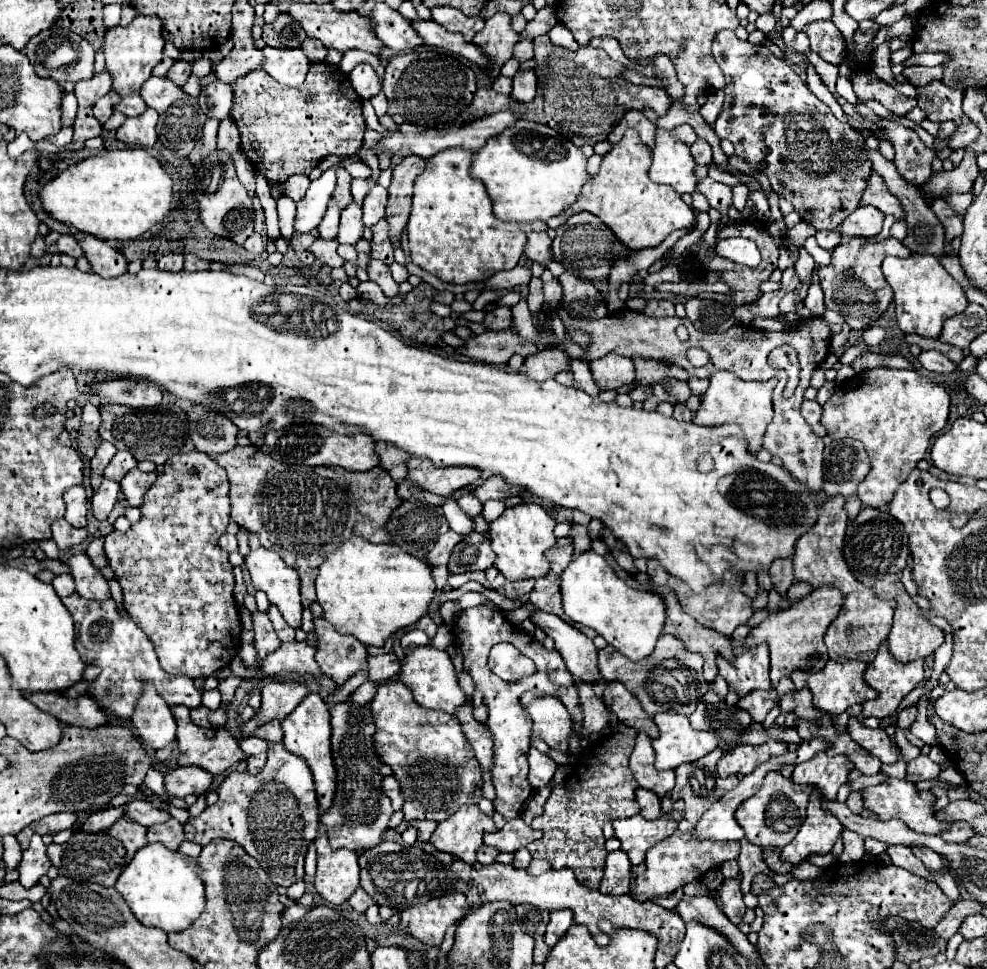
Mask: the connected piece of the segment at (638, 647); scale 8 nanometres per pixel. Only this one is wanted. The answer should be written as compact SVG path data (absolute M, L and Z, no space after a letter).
M587 551L573 559L561 573L561 597L569 619L595 629L627 659L639 661L653 653L665 621L663 599L657 593L627 587L607 565L605 557Z

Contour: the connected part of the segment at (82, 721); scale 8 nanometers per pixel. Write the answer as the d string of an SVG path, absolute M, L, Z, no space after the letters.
M43 691L23 693L23 695L39 709L57 717L61 723L79 725L79 727L87 727L87 729L107 723L105 713L87 695L81 695L77 699L65 699L61 693L53 693L53 691L51 693L43 693Z

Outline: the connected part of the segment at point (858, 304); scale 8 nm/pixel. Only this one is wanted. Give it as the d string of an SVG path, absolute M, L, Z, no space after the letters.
M849 237L831 251L831 263L827 267L819 267L817 271L825 293L825 307L841 313L851 329L865 329L873 325L887 311L893 299L893 289L881 273L881 263L887 255L909 257L911 251L895 237L881 241L875 241L873 237Z

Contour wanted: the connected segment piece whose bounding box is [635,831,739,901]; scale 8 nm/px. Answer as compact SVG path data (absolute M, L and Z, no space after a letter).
M675 831L667 841L661 841L655 845L655 849L647 851L645 857L645 873L637 877L637 887L635 887L635 899L647 901L649 897L665 897L667 893L681 889L685 883L693 879L701 879L707 871L721 867L723 861L737 859L739 855L739 843L737 841L695 841L691 833L681 833Z

